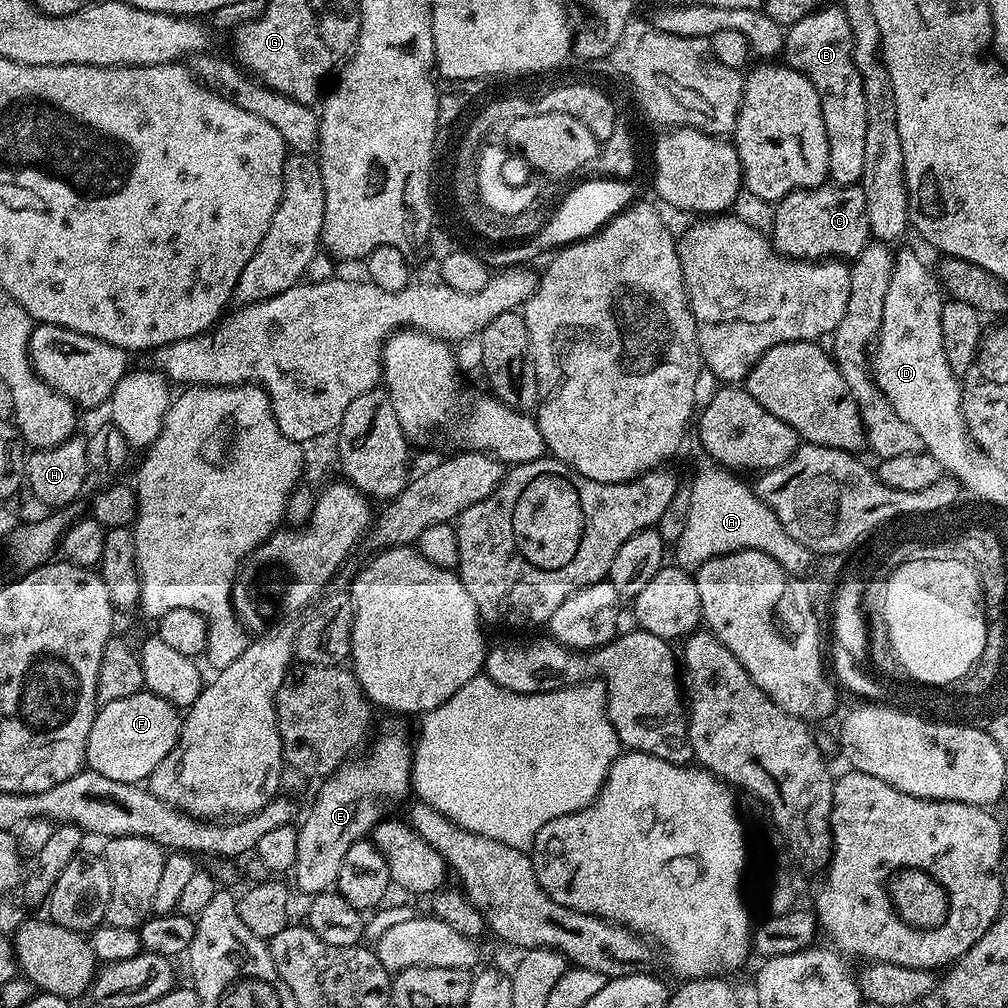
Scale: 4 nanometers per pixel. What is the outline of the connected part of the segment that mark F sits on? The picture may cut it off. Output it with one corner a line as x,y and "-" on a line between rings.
147,690
103,705
90,726
90,738
86,742
84,755
87,767
102,774
102,778
114,778
114,782
140,784
147,781
162,758
174,750
180,737
181,719
181,709

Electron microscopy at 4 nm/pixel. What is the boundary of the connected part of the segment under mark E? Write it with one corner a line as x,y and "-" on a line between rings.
388,728
385,732
378,732
367,749
368,756
357,755
321,783
324,785
312,809
305,814
304,821
303,816
299,821
298,858
294,858
290,873
291,879
296,879
297,893
329,891
336,883
346,850
350,850
354,842
365,839
380,823
385,815
384,804
392,804
412,792
413,737
408,737
404,728

